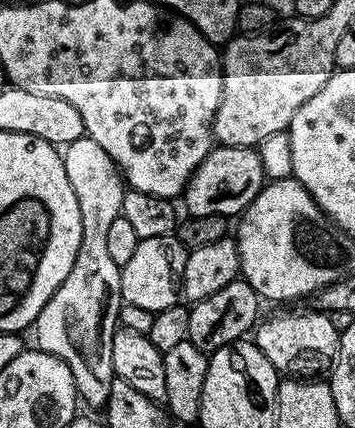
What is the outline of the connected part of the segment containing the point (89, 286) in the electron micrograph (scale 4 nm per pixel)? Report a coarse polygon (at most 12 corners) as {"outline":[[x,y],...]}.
{"outline":[[88,137],[64,148],[83,233],[43,305],[36,346],[103,409],[123,304],[107,229],[123,172]]}

